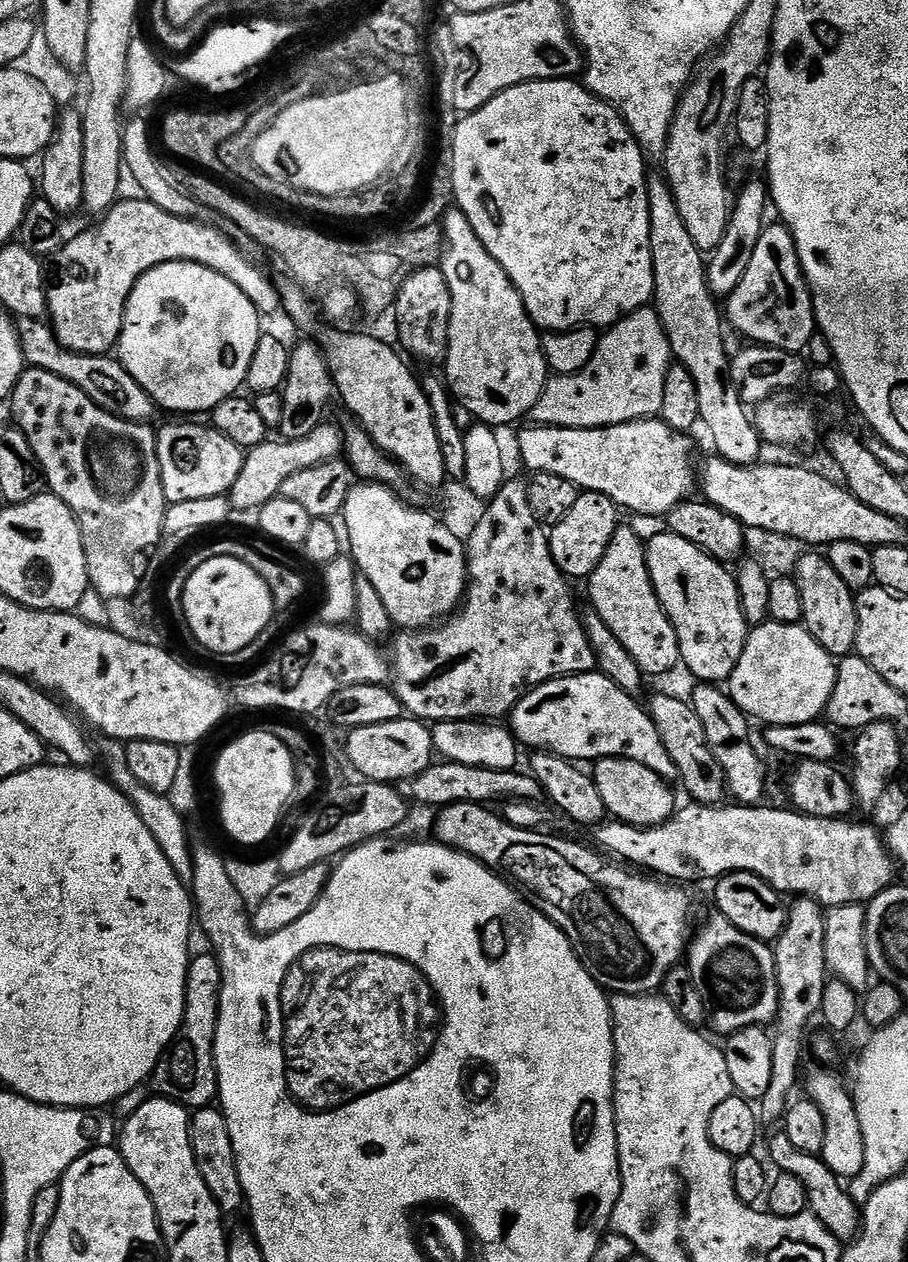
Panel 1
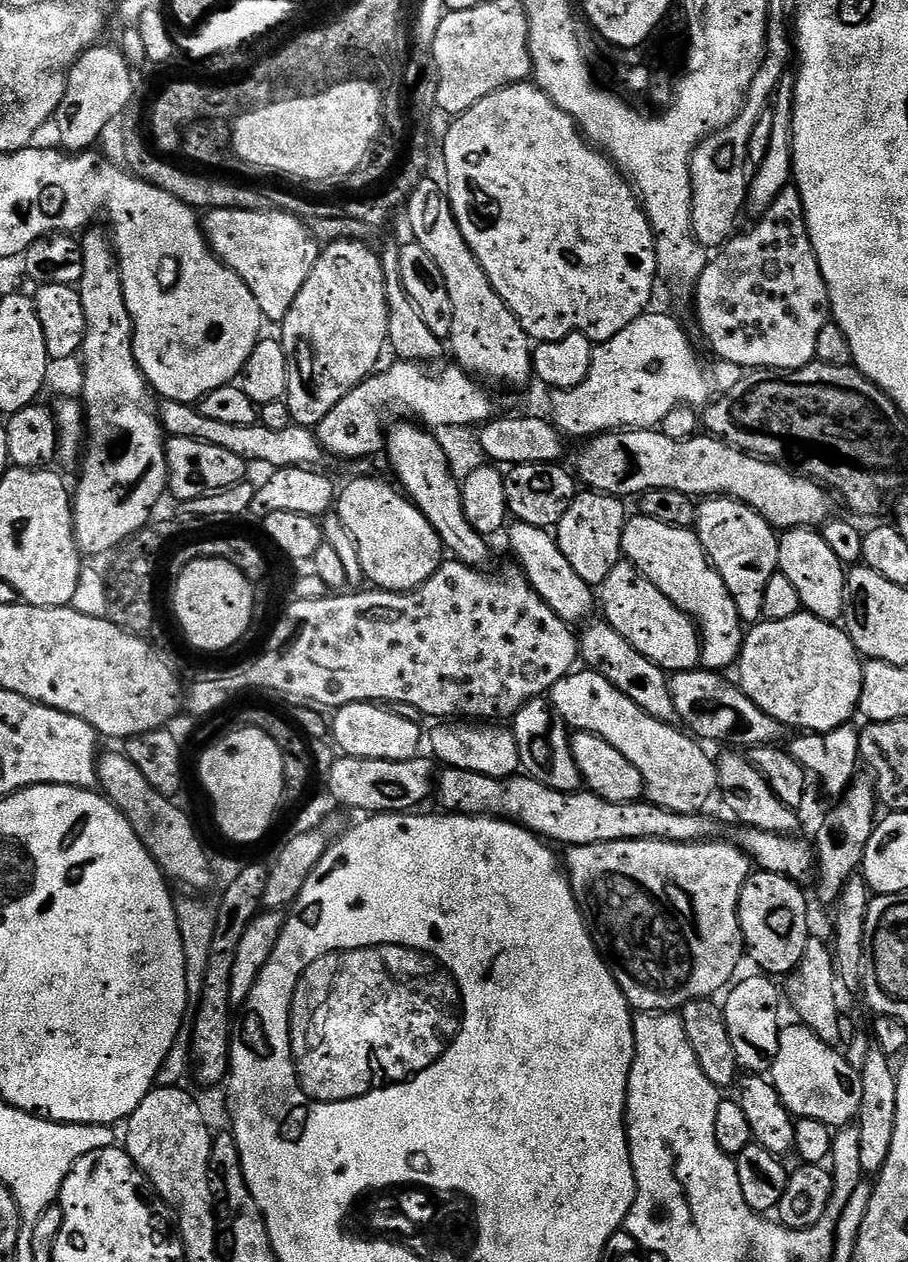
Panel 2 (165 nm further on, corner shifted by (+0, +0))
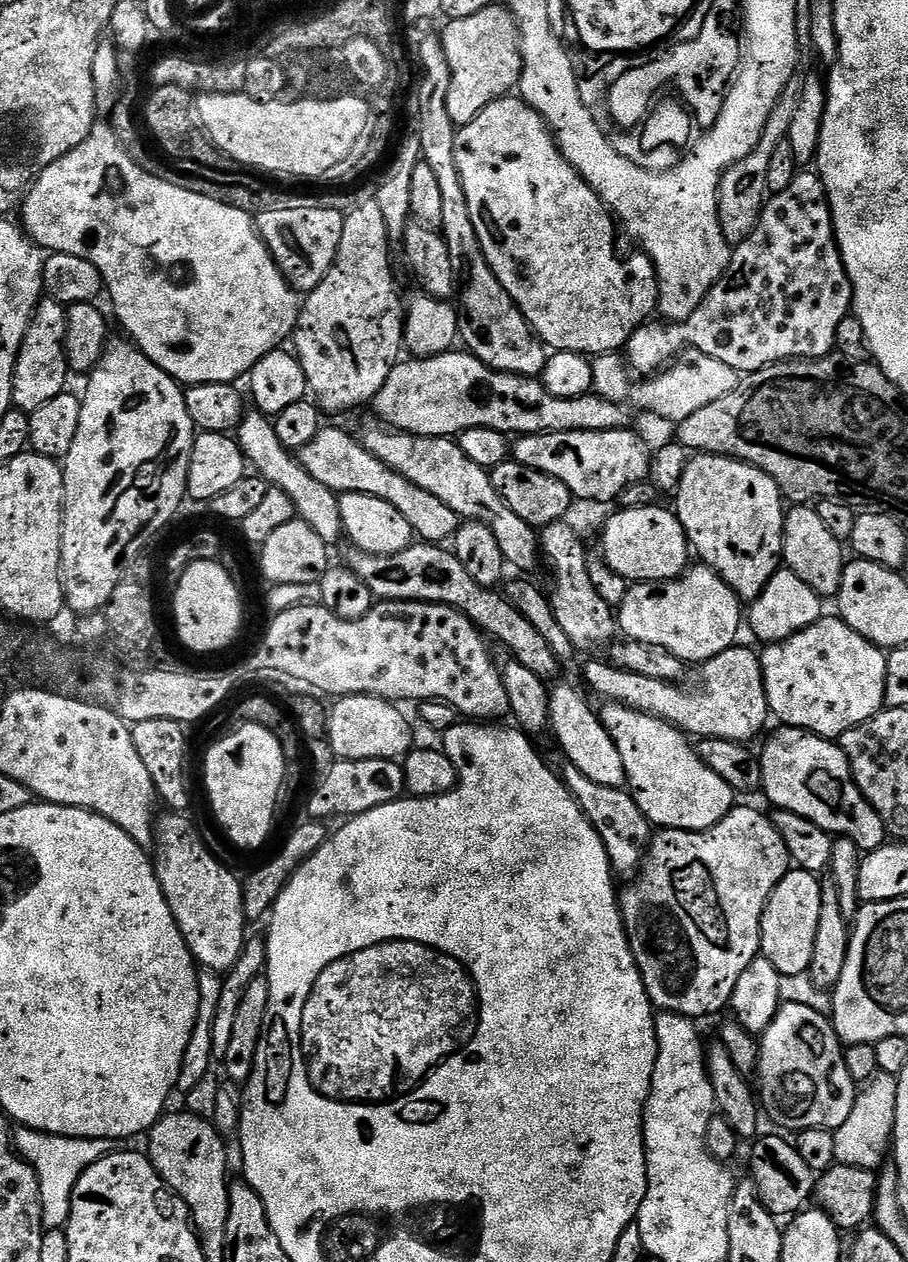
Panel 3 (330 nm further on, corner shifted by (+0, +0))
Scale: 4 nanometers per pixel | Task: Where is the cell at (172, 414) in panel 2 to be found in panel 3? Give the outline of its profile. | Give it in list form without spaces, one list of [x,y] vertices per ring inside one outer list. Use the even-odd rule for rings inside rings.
[[[321,427],[320,433],[299,449],[298,459],[306,471],[314,474],[314,478],[318,478],[318,482],[322,482],[322,486],[332,492],[370,494],[370,498],[382,498],[382,502],[390,502],[390,506],[394,506],[394,510],[398,510],[398,514],[410,522],[413,533],[421,541],[430,544],[447,541],[462,523],[461,517],[450,510],[442,498],[434,498],[430,490],[422,490],[422,486],[414,486],[410,478],[390,470],[390,466],[374,458],[374,454],[370,454],[370,450],[366,450],[357,437],[355,440],[350,433],[340,428]]]

